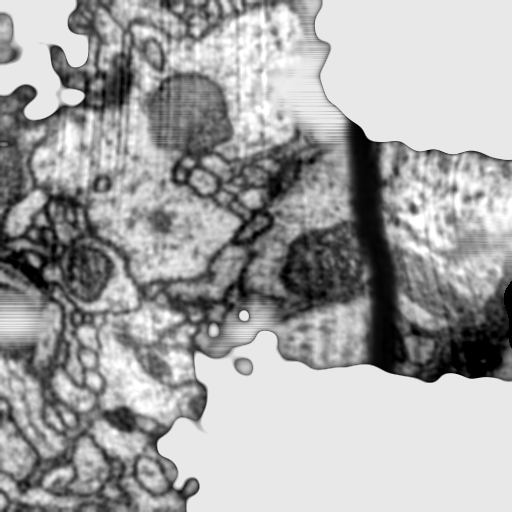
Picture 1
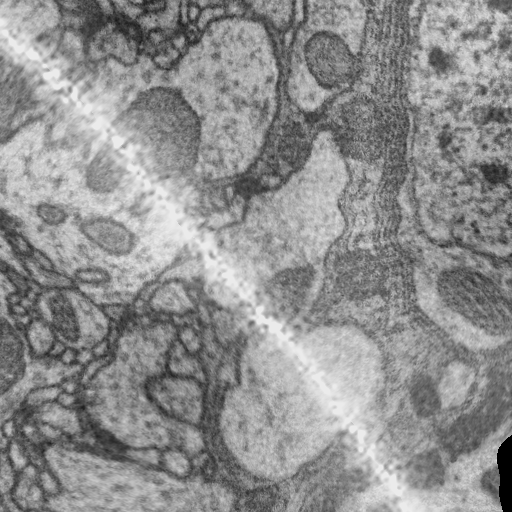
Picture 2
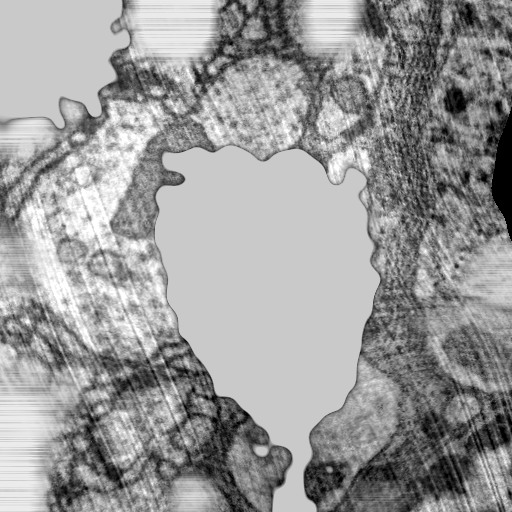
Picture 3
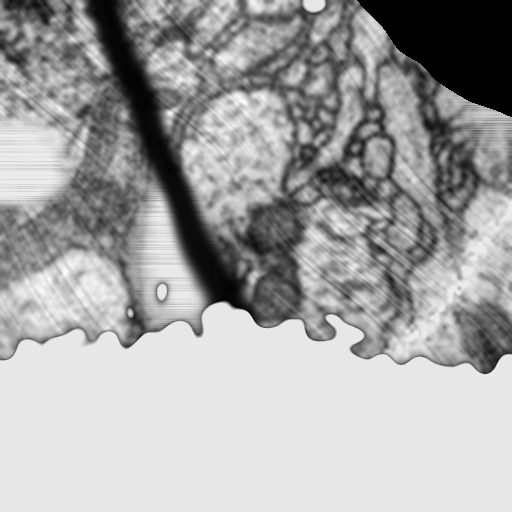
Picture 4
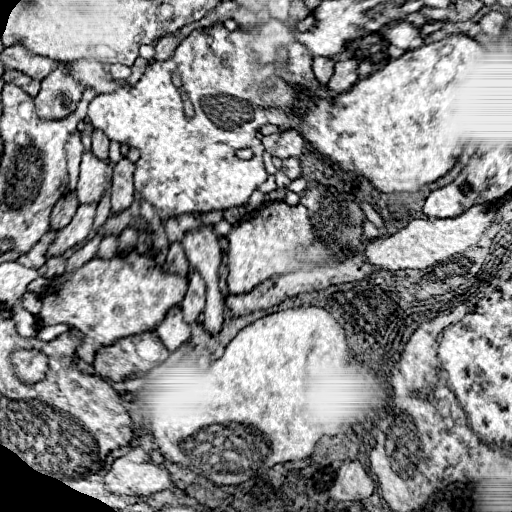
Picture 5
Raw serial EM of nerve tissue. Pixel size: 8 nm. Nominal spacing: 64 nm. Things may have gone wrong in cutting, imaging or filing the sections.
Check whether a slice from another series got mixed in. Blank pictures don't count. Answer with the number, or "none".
none

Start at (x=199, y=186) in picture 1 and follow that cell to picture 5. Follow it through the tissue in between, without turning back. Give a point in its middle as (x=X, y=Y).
(x=288, y=142)

